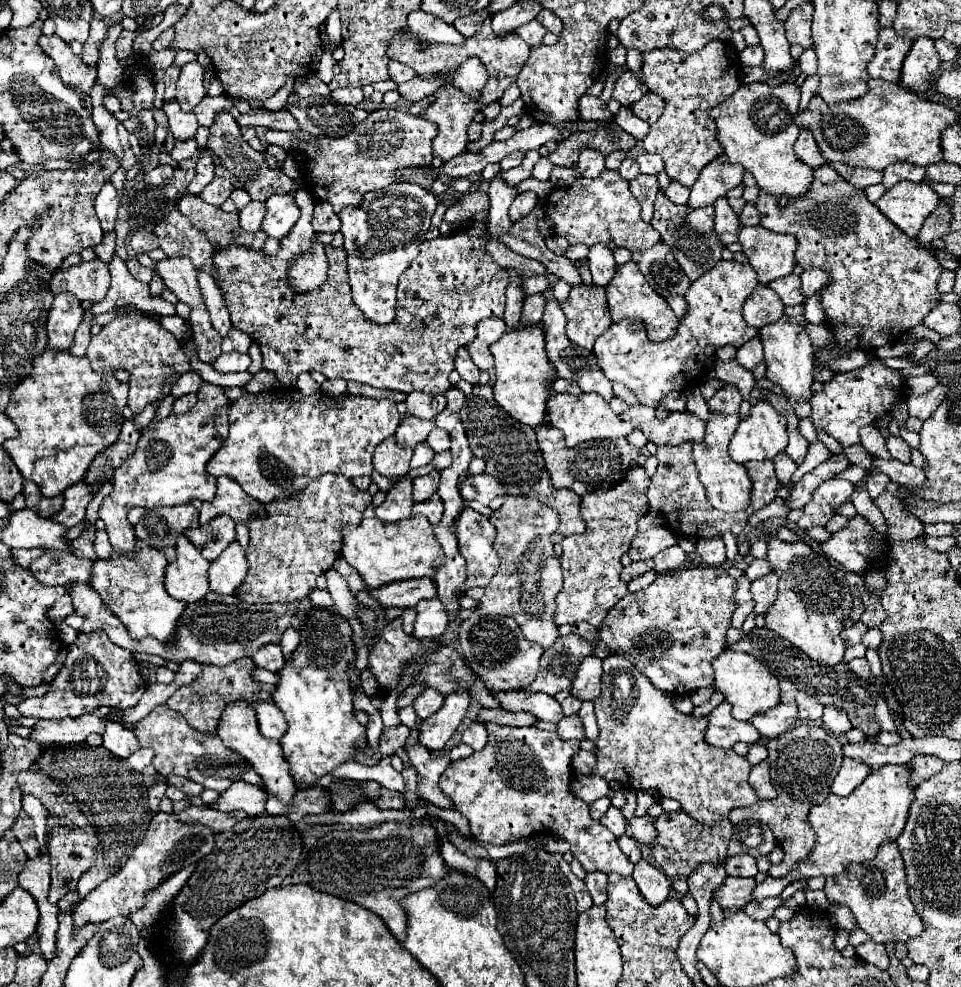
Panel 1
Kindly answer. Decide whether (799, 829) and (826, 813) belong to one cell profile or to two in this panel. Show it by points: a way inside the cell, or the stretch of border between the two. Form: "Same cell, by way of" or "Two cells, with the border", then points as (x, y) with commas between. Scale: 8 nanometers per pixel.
Two cells, with the border (794, 869), (798, 863), (805, 861), (805, 858), (809, 857), (816, 844), (816, 834), (813, 832), (808, 819), (810, 809), (824, 803), (831, 794)

